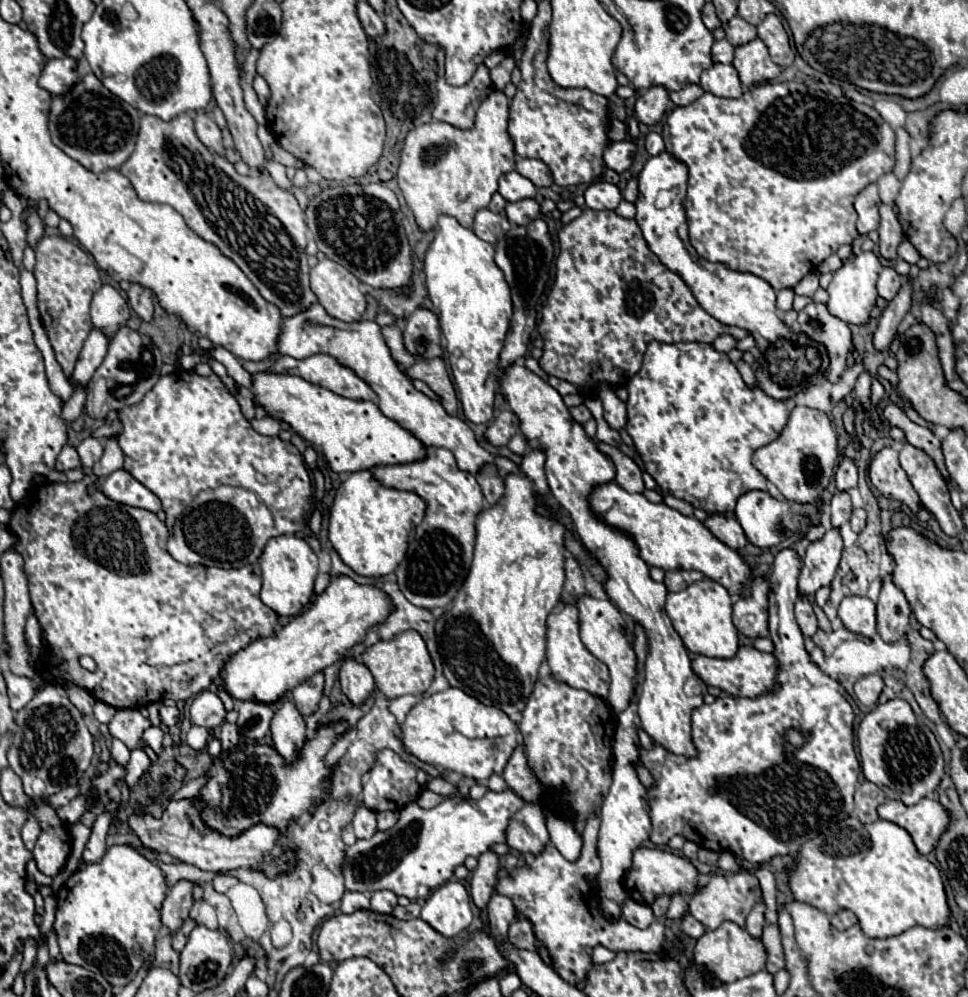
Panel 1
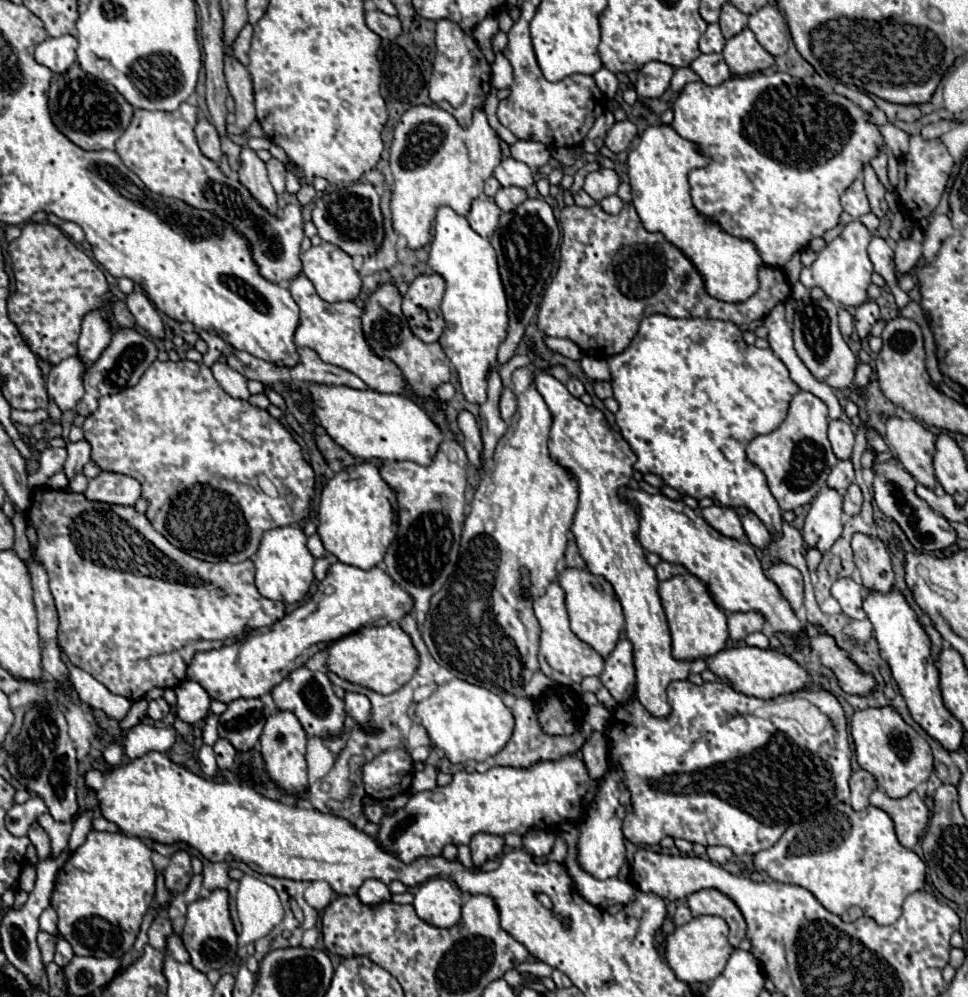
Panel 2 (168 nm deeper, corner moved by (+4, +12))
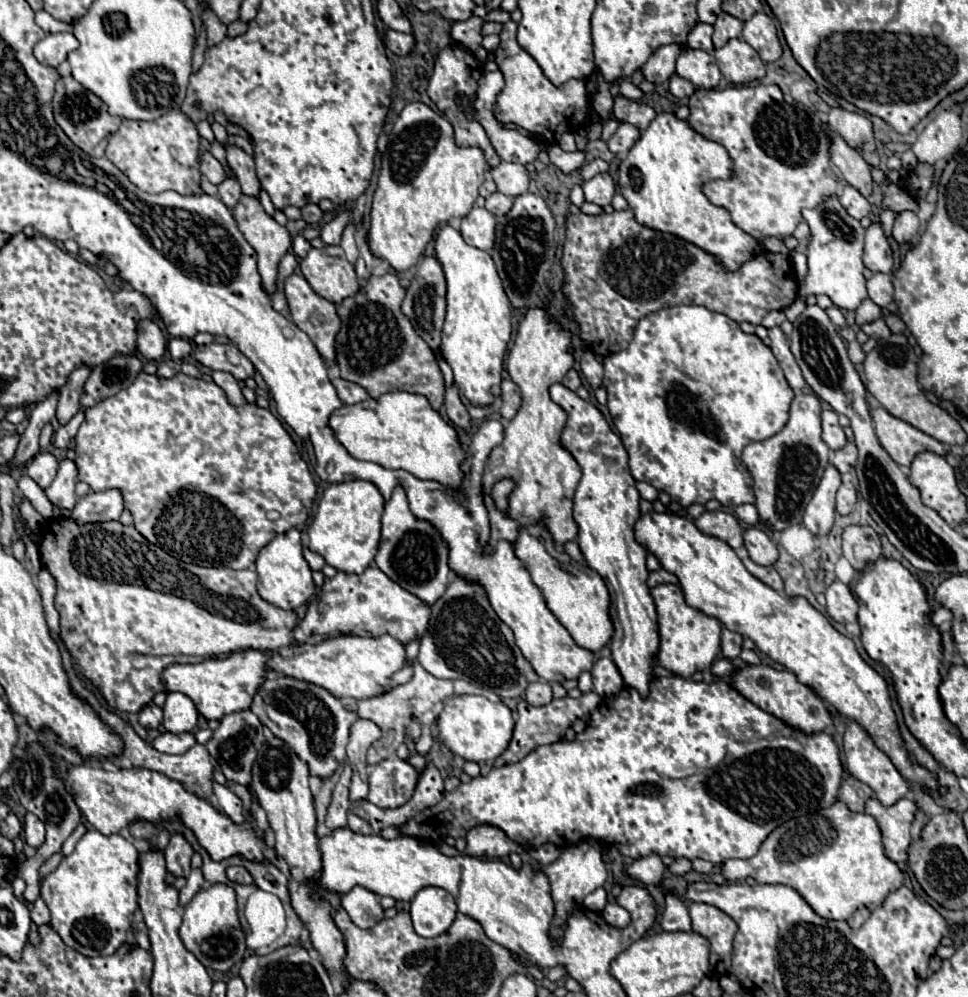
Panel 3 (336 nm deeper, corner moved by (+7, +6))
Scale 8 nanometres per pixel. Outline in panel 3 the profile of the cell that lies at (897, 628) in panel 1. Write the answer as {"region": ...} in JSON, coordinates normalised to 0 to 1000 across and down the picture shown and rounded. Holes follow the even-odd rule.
{"region":[[[875,528],[871,534],[871,558],[883,572],[892,572],[898,564],[908,562],[910,542],[900,528]]]}

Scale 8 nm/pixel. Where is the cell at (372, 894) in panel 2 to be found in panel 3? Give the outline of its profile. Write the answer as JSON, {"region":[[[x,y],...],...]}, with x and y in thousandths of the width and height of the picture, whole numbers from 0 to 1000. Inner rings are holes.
{"region":[[[367,889],[363,895],[354,897],[352,909],[371,931],[383,931],[396,923],[396,909],[392,907],[392,899],[375,889]]]}

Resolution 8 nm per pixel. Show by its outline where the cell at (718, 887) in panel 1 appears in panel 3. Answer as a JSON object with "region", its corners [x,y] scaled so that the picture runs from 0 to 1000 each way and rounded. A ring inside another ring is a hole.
{"region":[[[724,905],[712,909],[712,919],[716,923],[716,935],[735,945],[735,979],[755,975],[755,949],[761,937],[759,923],[743,911]]]}

